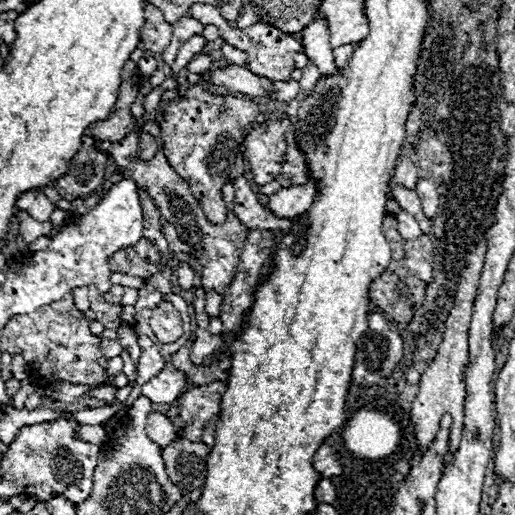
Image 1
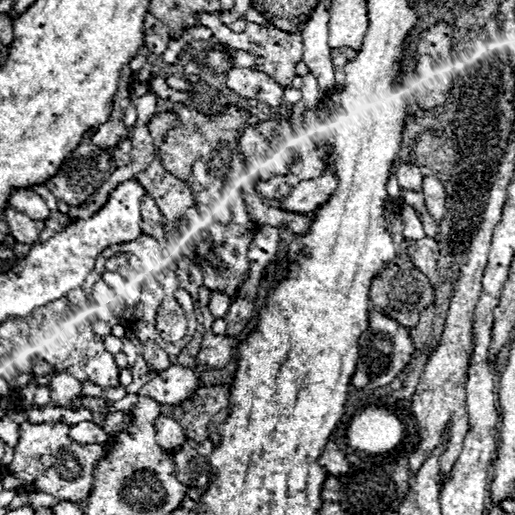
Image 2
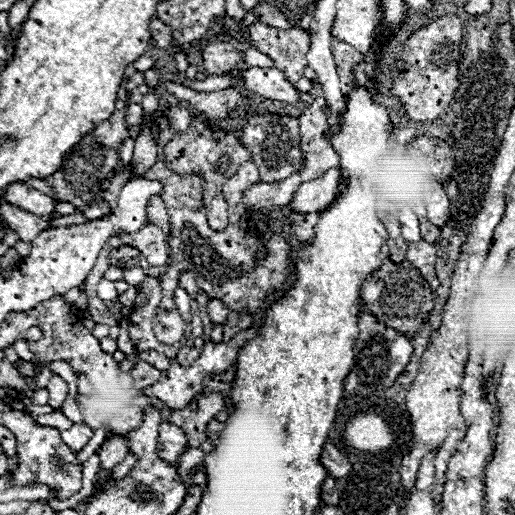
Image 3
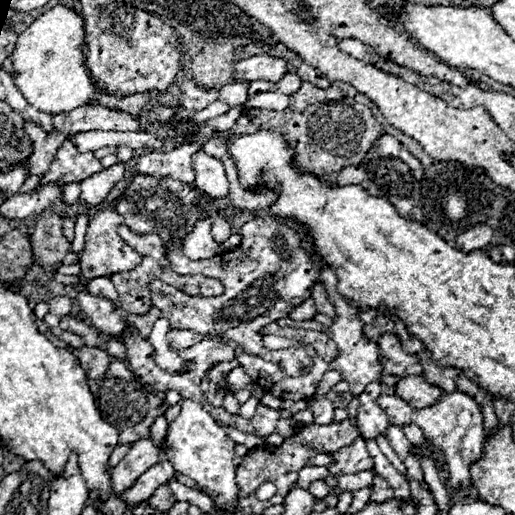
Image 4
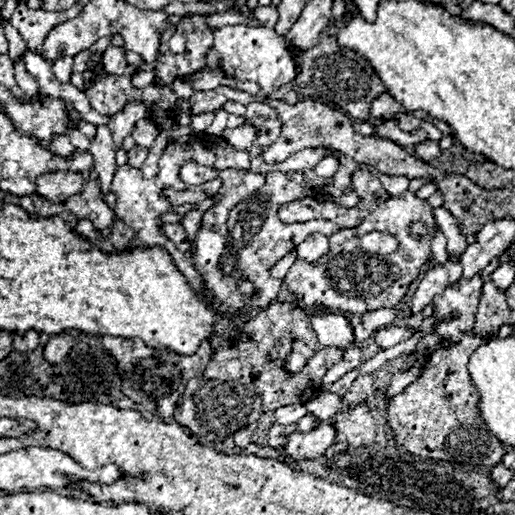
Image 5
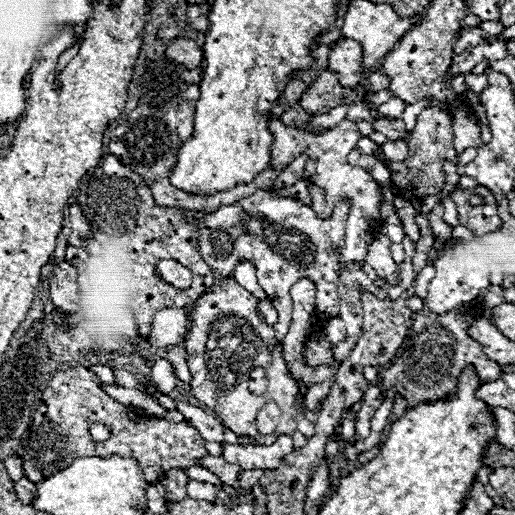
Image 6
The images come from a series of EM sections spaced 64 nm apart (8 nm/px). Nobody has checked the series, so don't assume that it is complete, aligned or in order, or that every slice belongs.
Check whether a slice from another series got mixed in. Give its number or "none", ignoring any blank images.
none

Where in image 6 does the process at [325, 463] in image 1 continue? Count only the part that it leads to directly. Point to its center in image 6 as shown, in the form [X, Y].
[184, 50]

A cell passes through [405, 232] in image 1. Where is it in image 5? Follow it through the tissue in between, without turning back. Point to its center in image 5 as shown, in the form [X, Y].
[291, 414]

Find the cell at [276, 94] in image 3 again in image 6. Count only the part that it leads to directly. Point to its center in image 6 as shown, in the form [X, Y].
[209, 428]

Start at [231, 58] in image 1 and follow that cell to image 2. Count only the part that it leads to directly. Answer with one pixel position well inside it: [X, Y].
[241, 59]

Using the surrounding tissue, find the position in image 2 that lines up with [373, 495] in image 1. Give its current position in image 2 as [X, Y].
[377, 493]

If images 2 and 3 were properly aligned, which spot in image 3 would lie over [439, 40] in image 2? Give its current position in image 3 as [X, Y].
[442, 38]

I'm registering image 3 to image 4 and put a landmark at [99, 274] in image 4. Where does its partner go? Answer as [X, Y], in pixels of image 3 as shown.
[196, 110]

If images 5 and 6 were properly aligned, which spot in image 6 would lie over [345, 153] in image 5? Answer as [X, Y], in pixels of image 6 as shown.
[352, 355]

